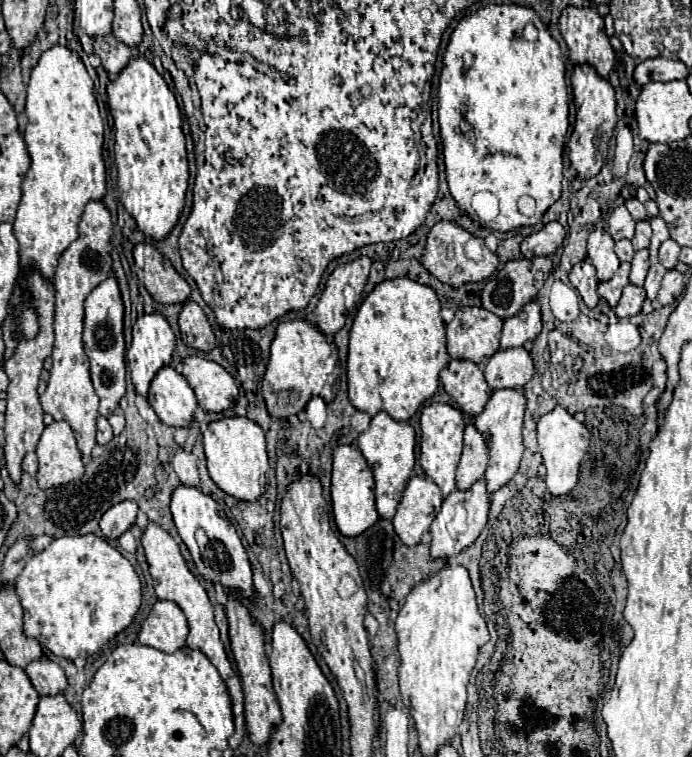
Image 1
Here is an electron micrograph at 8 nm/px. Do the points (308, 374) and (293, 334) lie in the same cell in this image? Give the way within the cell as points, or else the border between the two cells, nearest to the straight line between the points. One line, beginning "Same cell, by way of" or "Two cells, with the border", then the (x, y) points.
Same cell, by way of (307, 362)

